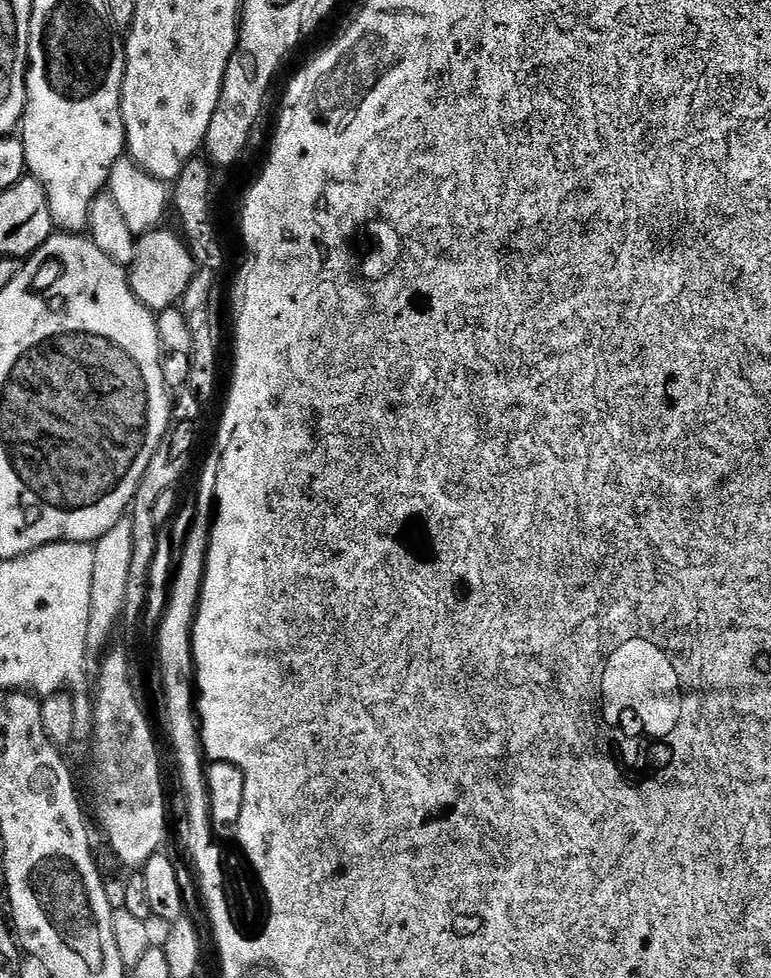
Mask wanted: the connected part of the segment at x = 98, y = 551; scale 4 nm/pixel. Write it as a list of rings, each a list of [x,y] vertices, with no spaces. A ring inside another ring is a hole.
[[[131,519],[118,521],[93,545],[94,569],[90,588],[90,619],[86,628],[86,650],[89,661],[97,661],[107,649],[112,630],[121,619],[124,610],[126,583],[129,581],[130,557],[133,549]],[[106,646],[106,647],[105,647]]]

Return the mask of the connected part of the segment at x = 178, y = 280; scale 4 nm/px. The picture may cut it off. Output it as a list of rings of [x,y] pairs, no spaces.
[[[160,226],[143,233],[136,241],[134,262],[130,265],[132,292],[141,303],[152,309],[153,313],[179,305],[184,291],[188,289],[192,277],[198,271],[198,265],[192,261],[193,253],[187,243],[173,232],[167,232],[164,226]]]

